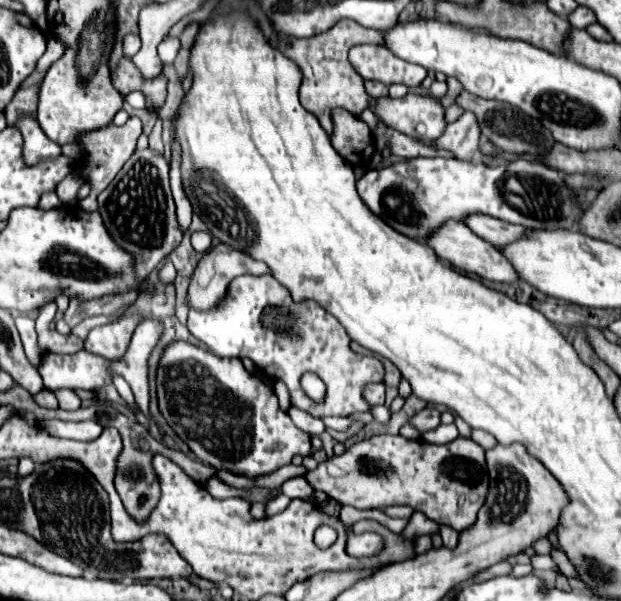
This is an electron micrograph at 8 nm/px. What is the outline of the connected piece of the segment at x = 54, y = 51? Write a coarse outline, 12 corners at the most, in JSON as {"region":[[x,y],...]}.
{"region":[[52,35],[48,49],[40,57],[36,71],[46,73],[64,51],[62,43]]}

